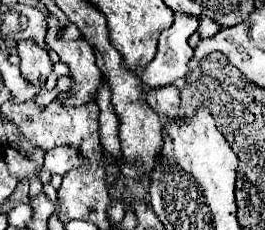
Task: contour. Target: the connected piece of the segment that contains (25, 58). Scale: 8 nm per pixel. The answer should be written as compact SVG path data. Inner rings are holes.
M23 40L23 42L17 42L17 52L19 52L19 58L21 58L21 72L27 80L31 82L37 82L37 80L45 80L51 70L53 70L53 62L47 54L47 50L43 50L35 40Z

